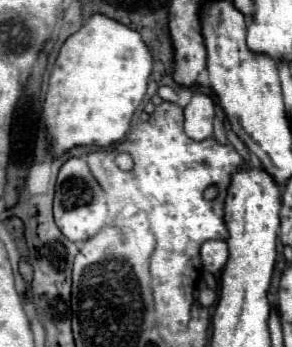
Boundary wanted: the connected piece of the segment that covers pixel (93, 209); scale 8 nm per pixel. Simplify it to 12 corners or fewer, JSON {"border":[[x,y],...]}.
{"border":[[71,157],[57,175],[53,215],[75,243],[107,217],[105,193]]}

